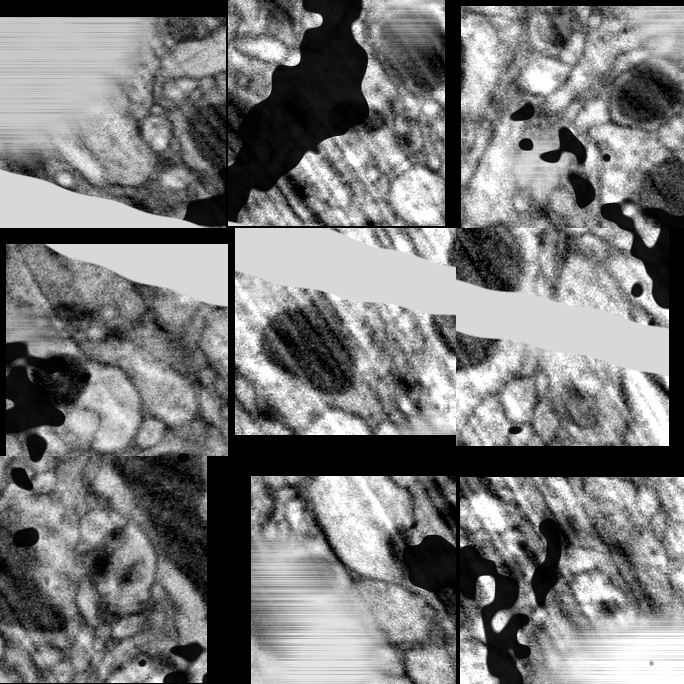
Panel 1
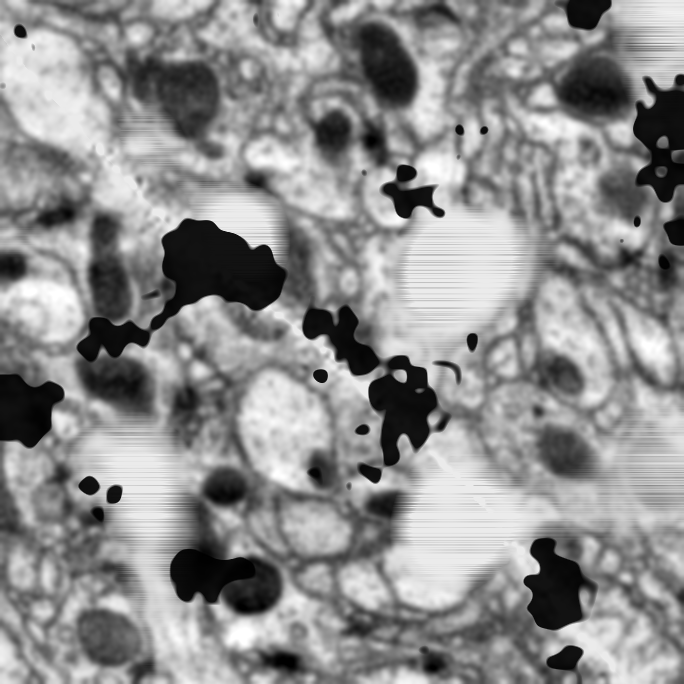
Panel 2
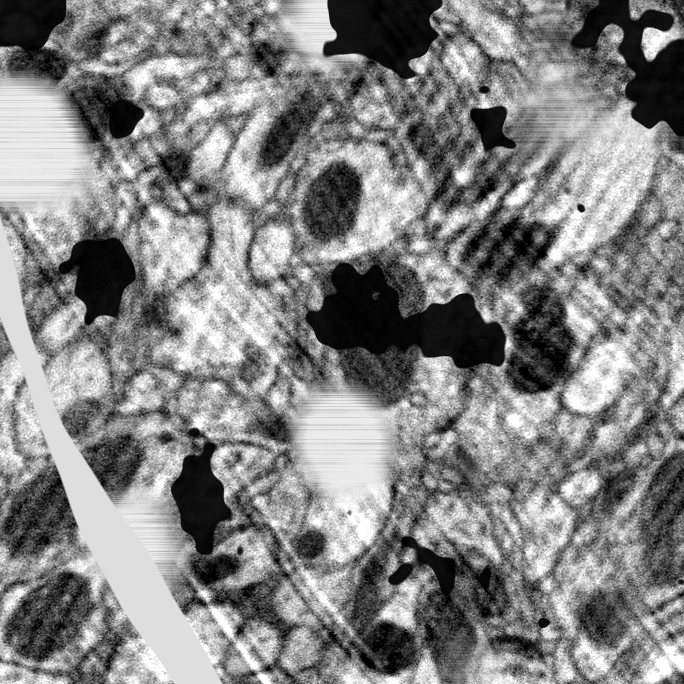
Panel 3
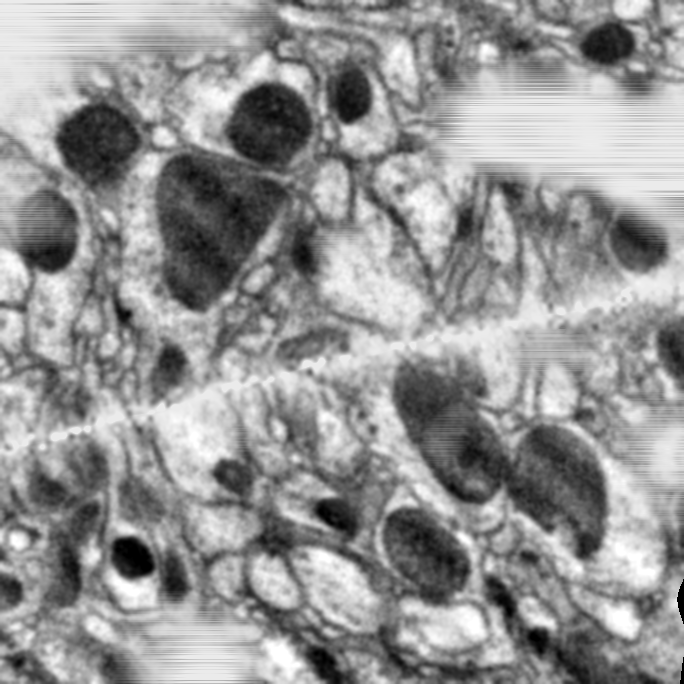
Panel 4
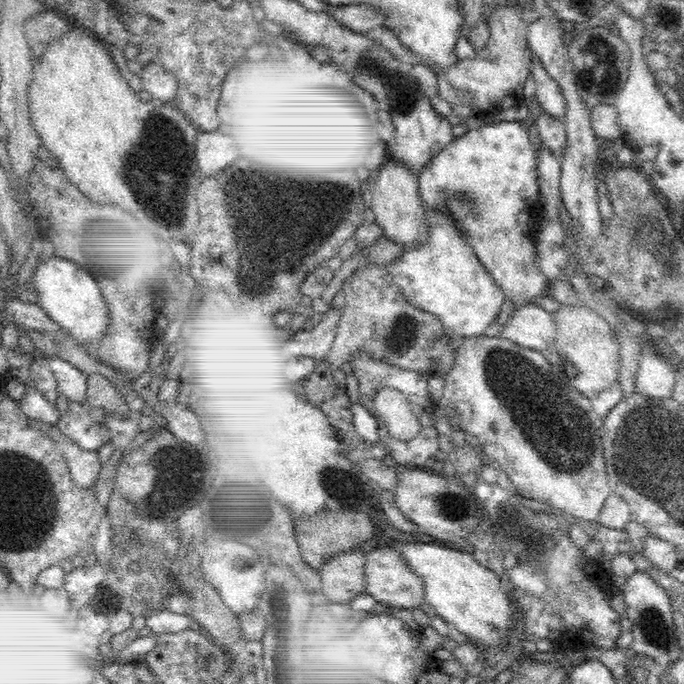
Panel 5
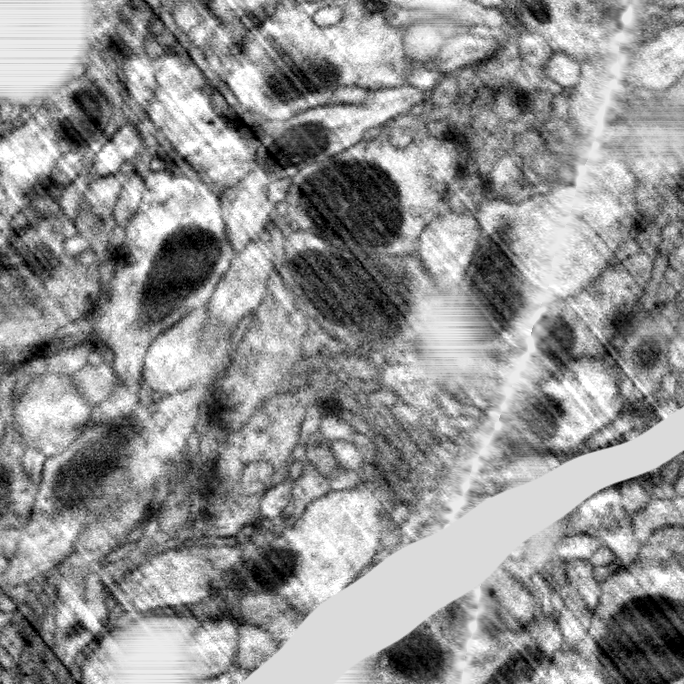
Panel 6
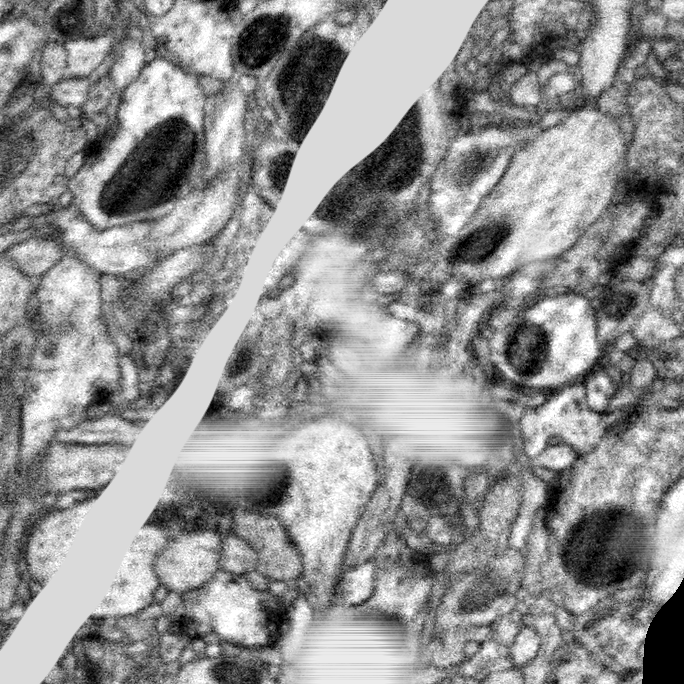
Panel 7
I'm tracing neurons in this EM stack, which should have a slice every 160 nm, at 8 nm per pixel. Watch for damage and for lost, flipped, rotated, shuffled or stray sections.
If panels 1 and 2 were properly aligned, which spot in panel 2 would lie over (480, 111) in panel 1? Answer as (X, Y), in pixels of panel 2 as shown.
(428, 101)

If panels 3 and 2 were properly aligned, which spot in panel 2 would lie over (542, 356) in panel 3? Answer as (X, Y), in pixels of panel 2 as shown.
(108, 286)

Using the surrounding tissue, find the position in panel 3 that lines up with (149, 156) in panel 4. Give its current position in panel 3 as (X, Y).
(437, 268)

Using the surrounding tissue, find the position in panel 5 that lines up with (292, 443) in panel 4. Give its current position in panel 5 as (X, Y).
(386, 434)

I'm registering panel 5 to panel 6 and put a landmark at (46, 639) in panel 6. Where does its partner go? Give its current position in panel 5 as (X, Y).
(568, 592)

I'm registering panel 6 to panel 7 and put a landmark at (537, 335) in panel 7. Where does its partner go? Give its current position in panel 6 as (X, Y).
(546, 402)

